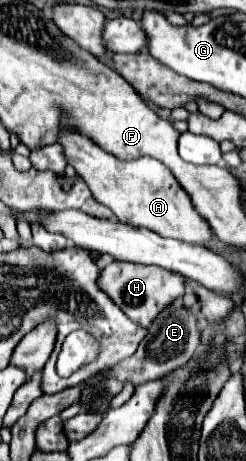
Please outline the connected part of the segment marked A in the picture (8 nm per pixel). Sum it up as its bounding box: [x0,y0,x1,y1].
[58,131,214,245]

